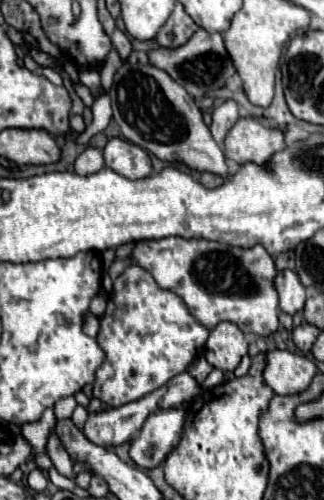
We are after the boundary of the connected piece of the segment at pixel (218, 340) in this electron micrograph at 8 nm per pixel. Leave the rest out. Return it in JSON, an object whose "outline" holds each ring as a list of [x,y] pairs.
{"outline":[[[230,321],[218,323],[204,347],[206,361],[222,371],[234,371],[240,359],[248,353],[248,341],[244,333]]]}

